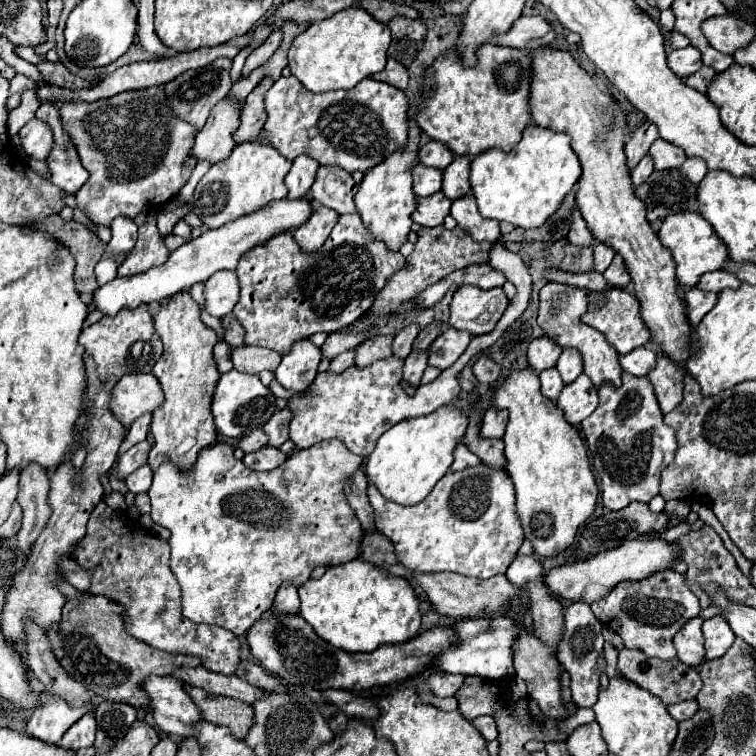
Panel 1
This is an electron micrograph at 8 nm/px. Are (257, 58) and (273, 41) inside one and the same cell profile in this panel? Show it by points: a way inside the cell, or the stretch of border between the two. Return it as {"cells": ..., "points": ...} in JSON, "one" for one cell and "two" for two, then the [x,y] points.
{"cells":"one","points":[[267,49]]}

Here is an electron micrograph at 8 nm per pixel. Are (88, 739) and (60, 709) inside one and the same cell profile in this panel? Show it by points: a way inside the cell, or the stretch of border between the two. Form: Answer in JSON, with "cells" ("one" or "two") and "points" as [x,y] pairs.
{"cells":"two","points":[[58,744],[64,733],[72,725],[77,724],[78,719],[93,712]]}

